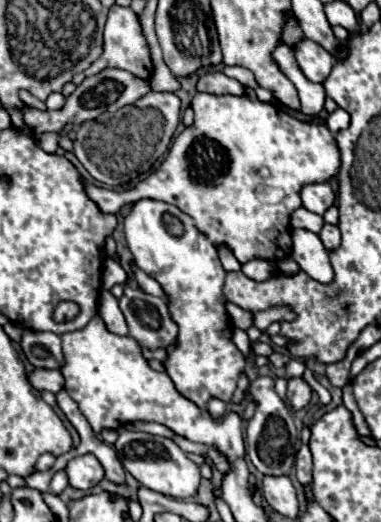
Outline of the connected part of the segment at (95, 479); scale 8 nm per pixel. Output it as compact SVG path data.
M85 454L85 456L77 456L77 458L69 460L65 470L69 476L69 484L79 490L97 486L105 476L101 462L93 454Z

